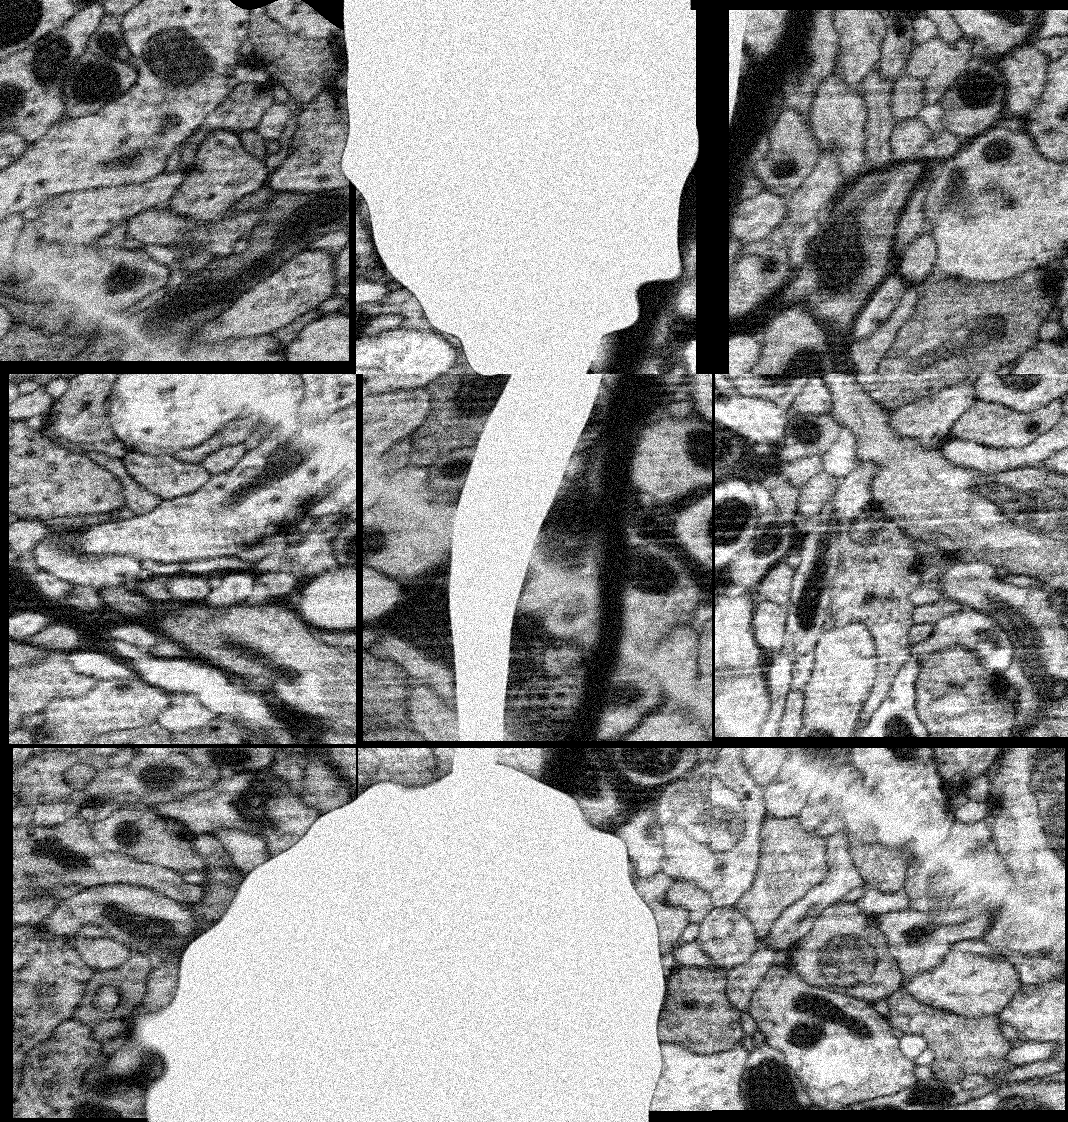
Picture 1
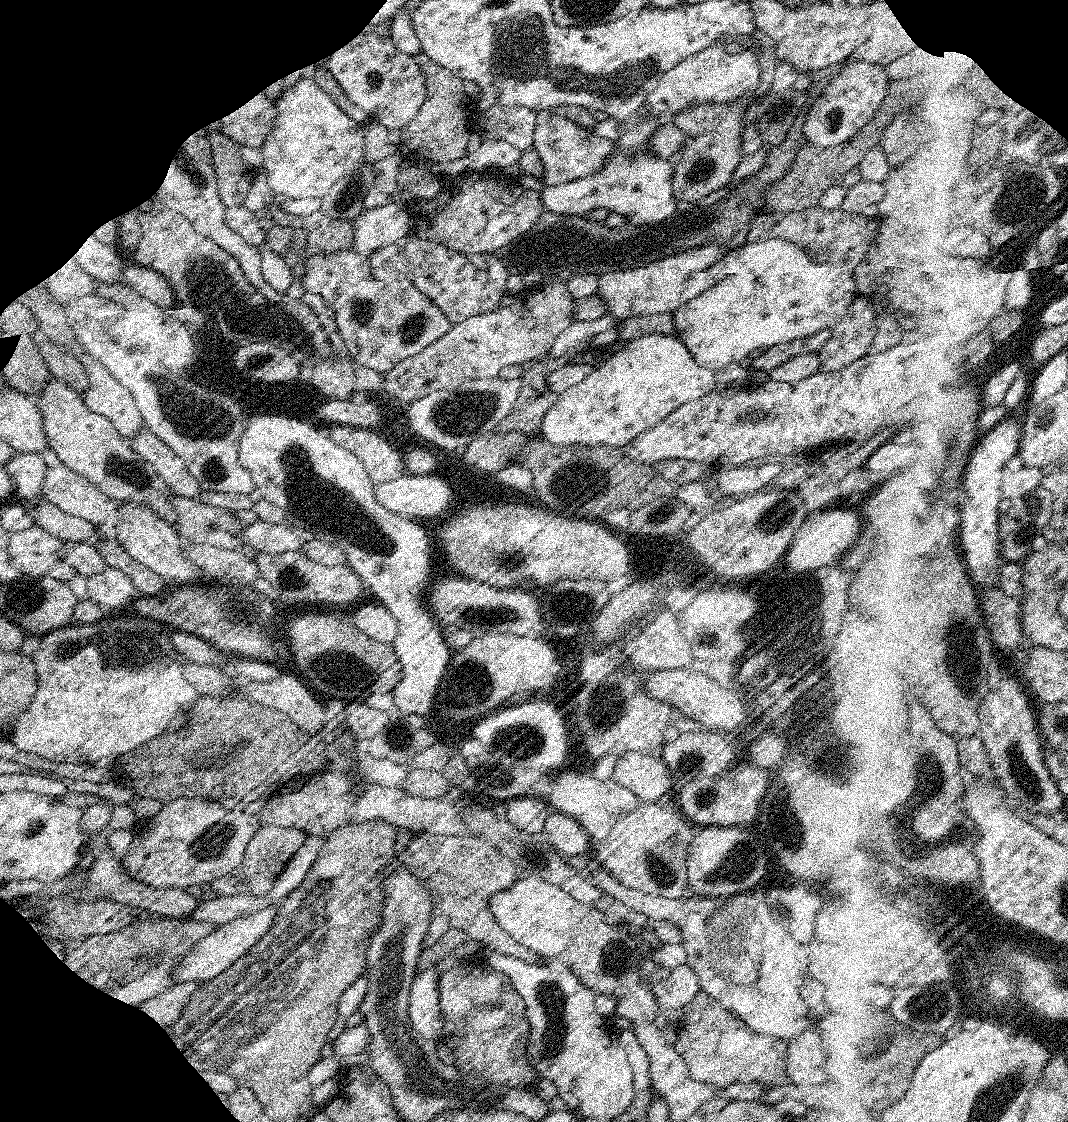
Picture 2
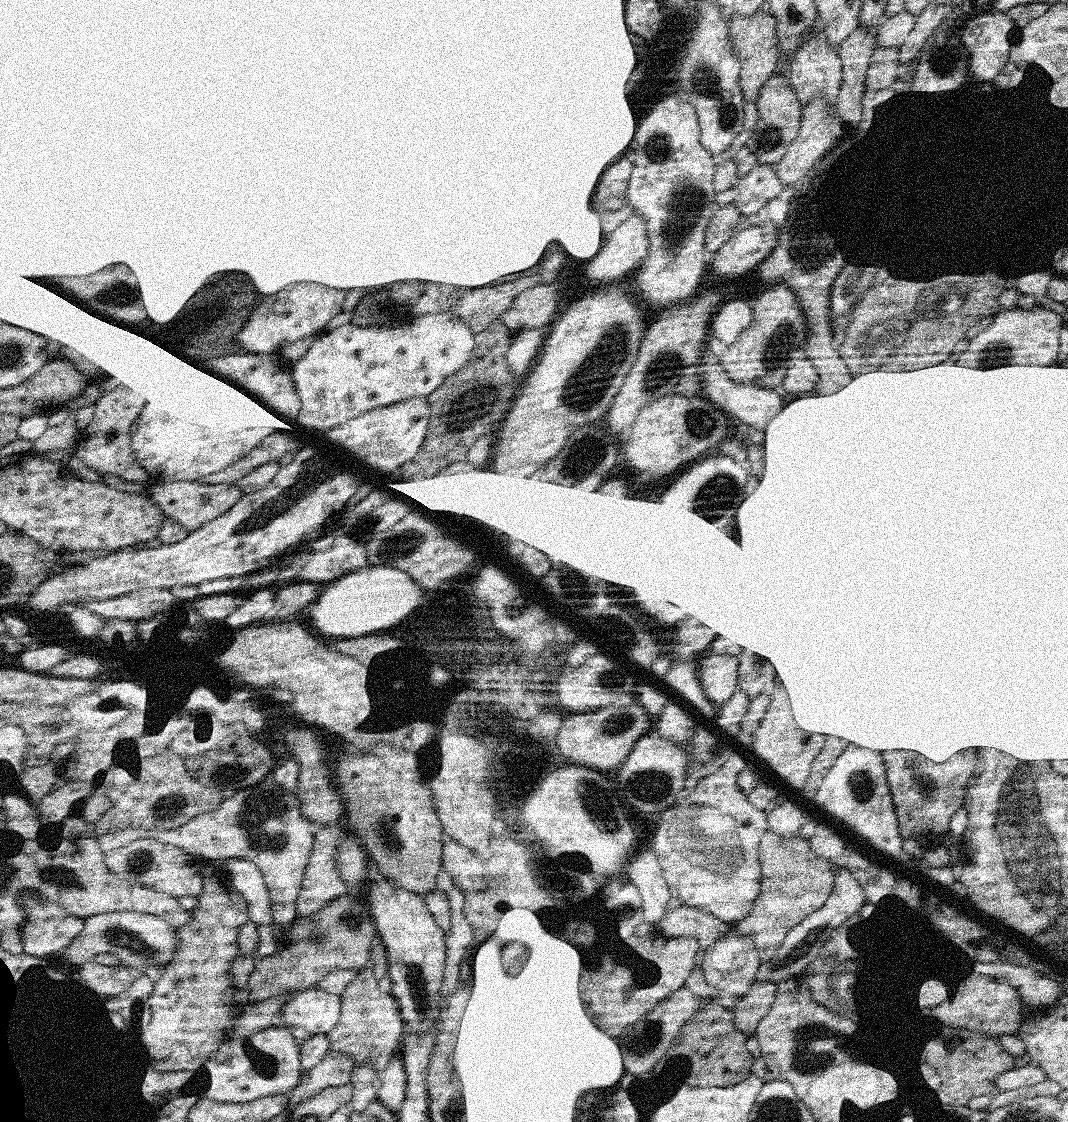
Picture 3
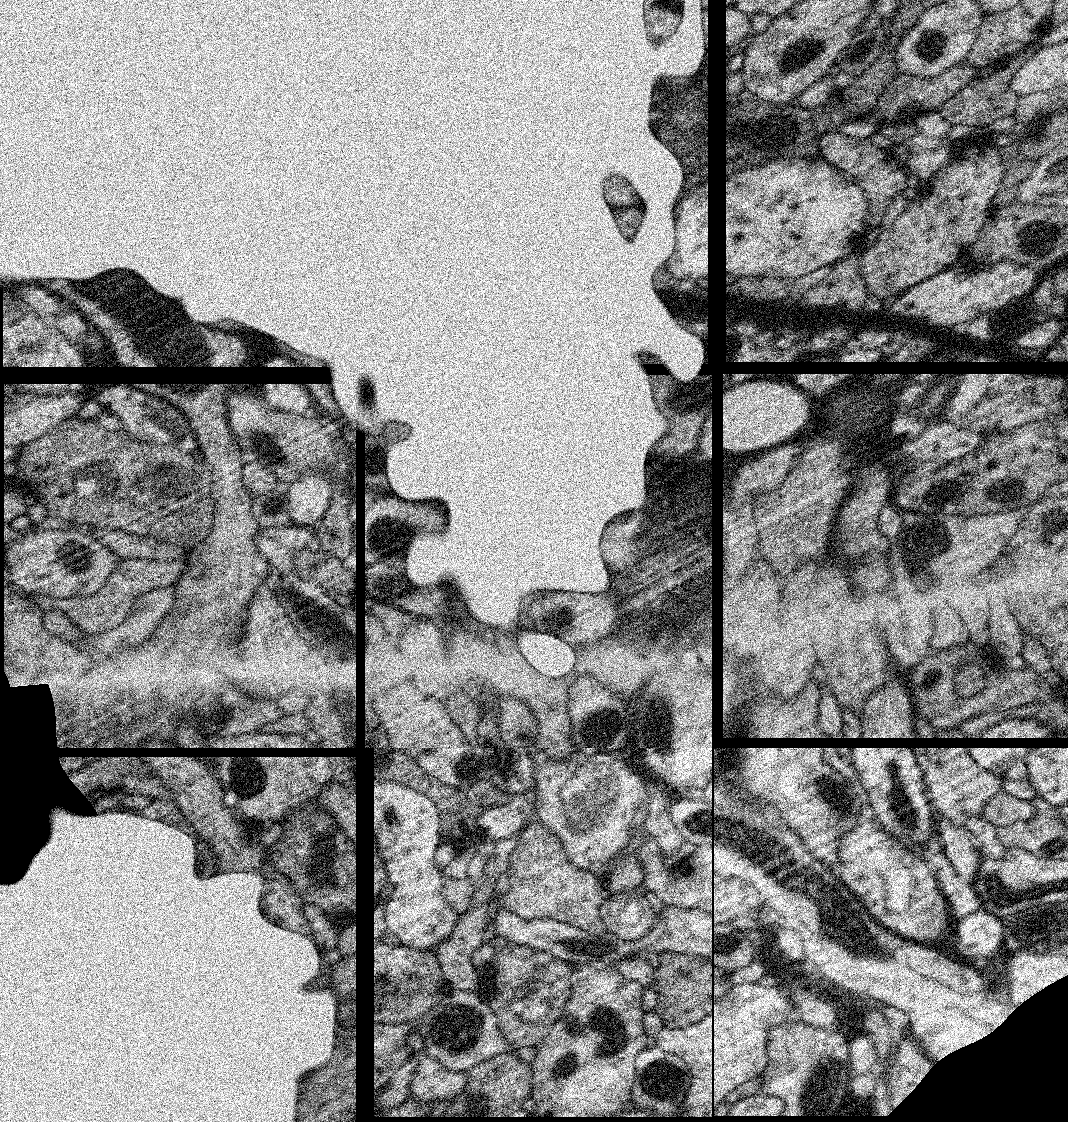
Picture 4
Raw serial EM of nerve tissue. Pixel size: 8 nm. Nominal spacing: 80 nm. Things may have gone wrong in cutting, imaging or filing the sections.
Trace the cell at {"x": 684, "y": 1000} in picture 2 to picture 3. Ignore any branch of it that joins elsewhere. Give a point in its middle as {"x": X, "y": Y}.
{"x": 788, "y": 819}

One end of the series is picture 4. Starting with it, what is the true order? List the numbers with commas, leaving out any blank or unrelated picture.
4, 3, 1, 2

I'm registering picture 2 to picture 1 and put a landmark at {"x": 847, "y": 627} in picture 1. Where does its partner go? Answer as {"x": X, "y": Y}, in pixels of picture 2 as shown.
{"x": 513, "y": 891}

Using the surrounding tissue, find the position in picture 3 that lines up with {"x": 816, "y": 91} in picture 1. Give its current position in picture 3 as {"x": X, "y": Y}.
{"x": 800, "y": 69}

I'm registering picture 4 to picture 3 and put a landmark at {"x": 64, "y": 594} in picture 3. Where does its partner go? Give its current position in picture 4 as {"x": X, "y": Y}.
{"x": 987, "y": 289}

